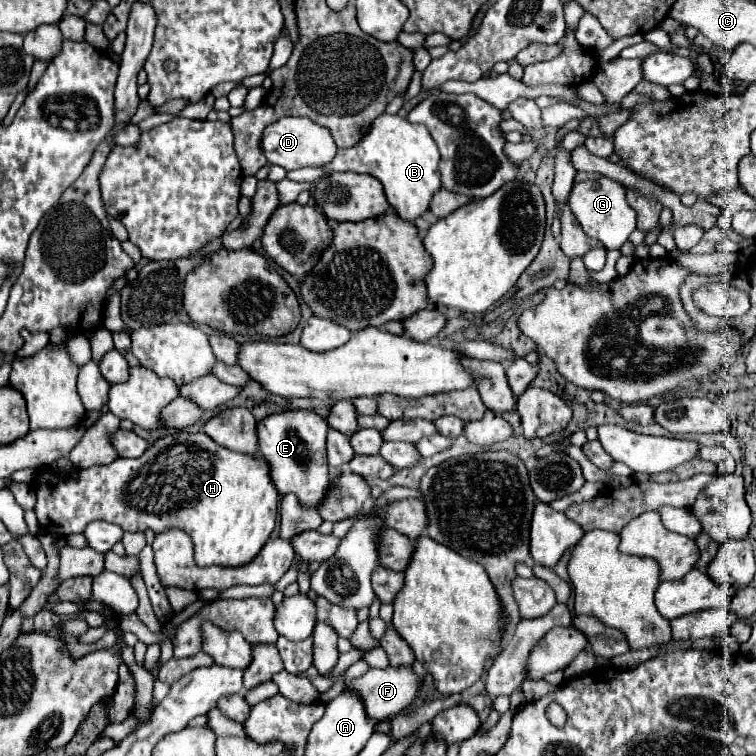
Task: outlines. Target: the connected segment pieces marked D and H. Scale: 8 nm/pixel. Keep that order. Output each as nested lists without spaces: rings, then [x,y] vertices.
[[[280,118],[265,128],[261,140],[261,148],[270,164],[278,164],[286,170],[296,170],[304,166],[322,166],[330,162],[336,154],[336,144],[330,132],[322,126],[316,126],[308,118]]]
[[[174,432],[158,438],[140,458],[118,458],[108,466],[92,466],[78,470],[76,478],[70,474],[58,474],[50,468],[42,468],[36,474],[36,518],[40,530],[58,536],[70,536],[84,532],[84,528],[94,520],[106,520],[122,526],[126,532],[154,530],[162,534],[170,528],[186,532],[196,550],[198,566],[222,566],[240,568],[250,564],[258,552],[268,542],[278,516],[278,494],[272,486],[268,464],[260,456],[246,456],[230,452],[206,434],[186,434]]]

